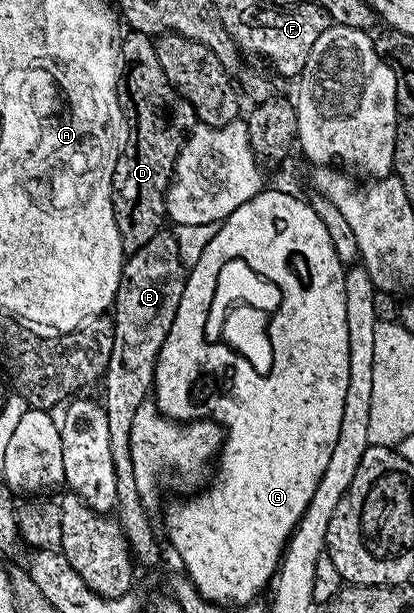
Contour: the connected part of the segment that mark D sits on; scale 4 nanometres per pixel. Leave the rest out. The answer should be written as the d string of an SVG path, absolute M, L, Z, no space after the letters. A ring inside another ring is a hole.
M139 32L128 34L119 43L119 106L123 108L123 120L127 122L127 140L113 171L111 198L123 252L130 255L141 251L141 247L145 247L145 243L164 228L163 221L168 220L167 188L175 174L177 155L197 122L191 104L175 90L169 79L165 79L165 71L161 71L161 63L157 63L154 40Z

